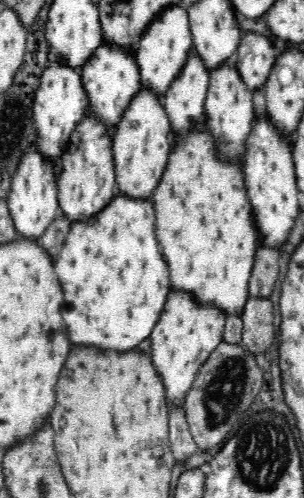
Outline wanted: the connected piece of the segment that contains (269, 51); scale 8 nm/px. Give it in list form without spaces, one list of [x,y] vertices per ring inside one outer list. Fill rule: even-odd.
[[[248,33],[243,36],[232,66],[238,71],[246,92],[262,91],[280,50],[268,38]]]

